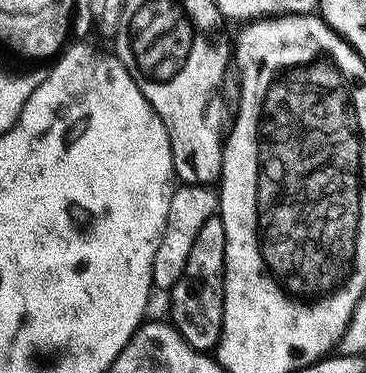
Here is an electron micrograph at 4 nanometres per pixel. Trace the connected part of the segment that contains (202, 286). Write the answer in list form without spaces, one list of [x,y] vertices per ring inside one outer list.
[[[219,214],[212,215],[190,249],[186,269],[172,286],[170,322],[195,351],[211,352],[220,341],[224,324],[224,262],[226,261],[226,229]]]

